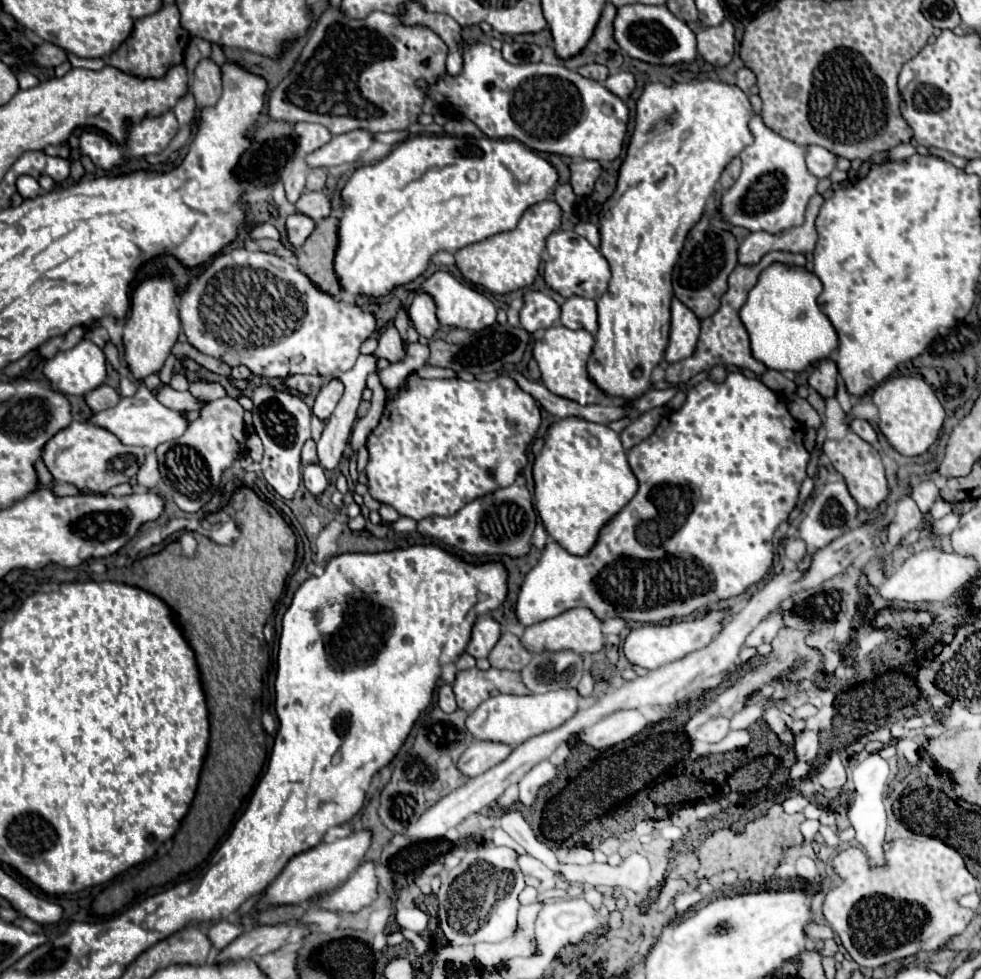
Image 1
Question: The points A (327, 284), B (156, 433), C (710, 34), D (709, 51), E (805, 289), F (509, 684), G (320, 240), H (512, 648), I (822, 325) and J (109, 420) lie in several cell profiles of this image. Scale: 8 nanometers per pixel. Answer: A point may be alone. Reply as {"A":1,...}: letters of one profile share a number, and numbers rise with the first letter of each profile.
{"A":1,"B":2,"C":3,"D":3,"E":4,"F":5,"G":1,"H":6,"I":4,"J":2}

